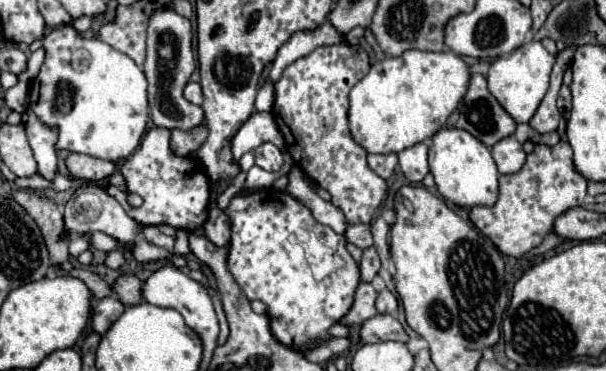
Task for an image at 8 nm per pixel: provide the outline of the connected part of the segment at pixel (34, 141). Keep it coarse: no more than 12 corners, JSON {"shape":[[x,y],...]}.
{"shape":[[33,111],[23,113],[39,173],[57,173],[55,129],[39,123]]}

